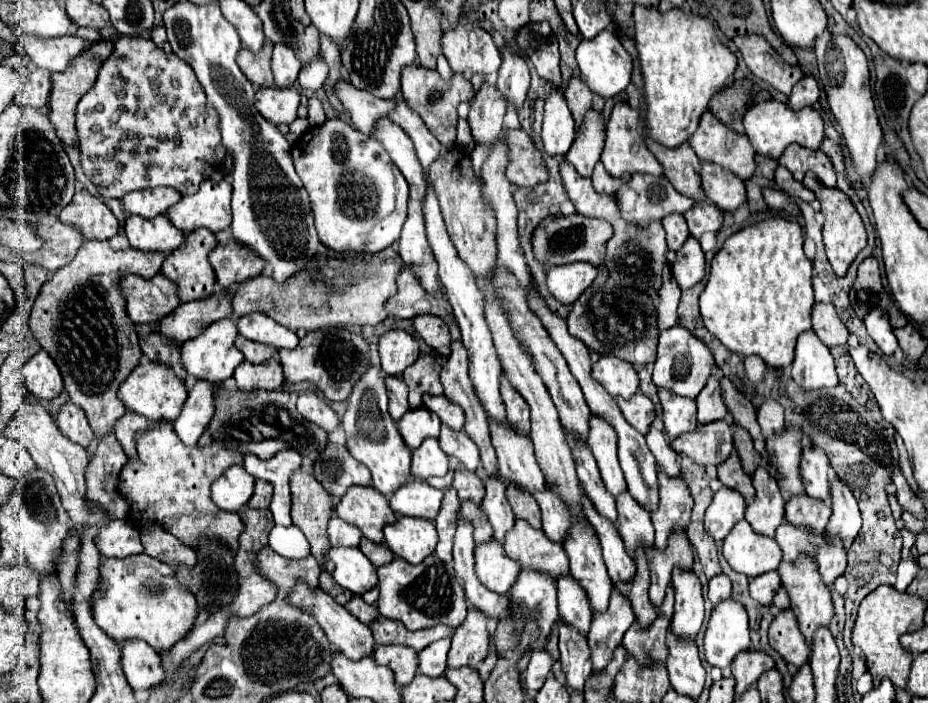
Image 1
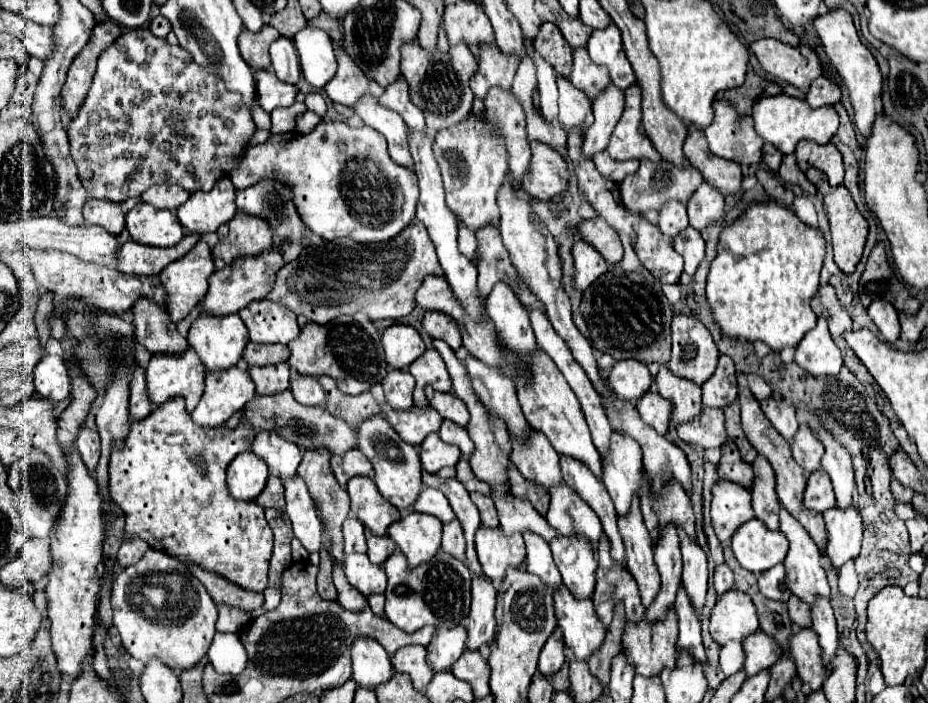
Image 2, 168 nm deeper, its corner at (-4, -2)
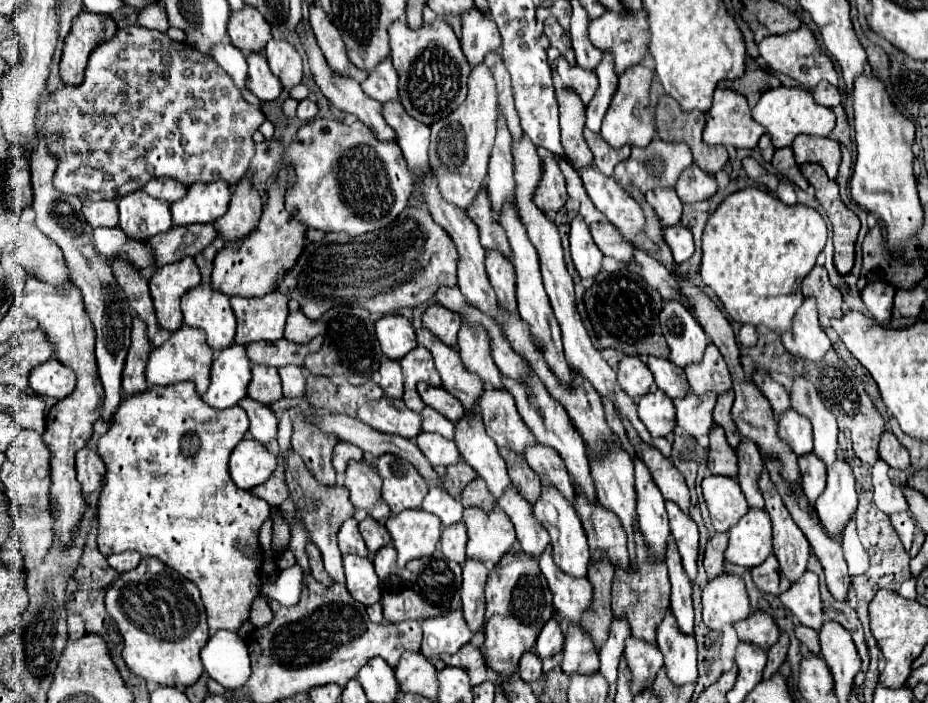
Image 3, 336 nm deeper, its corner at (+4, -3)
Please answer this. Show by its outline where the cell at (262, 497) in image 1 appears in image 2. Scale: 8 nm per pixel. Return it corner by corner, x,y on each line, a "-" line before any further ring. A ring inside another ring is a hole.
270,475
264,491
256,497
256,503
260,507
264,507
264,509
268,509
268,507
282,509
284,507
284,485
282,485
282,479
278,479
276,475

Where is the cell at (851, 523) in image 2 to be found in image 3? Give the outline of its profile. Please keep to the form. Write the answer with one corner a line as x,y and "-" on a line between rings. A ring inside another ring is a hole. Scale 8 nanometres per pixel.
836,460
828,468
828,484
826,490
814,502
818,518
828,534
834,538
842,534
850,516
856,512
856,490
854,490
854,474
852,466
846,460

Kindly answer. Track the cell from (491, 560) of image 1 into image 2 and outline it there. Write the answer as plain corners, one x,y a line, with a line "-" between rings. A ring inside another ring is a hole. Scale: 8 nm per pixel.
480,527
476,531
476,553
482,563
482,571
492,581
502,581
506,569
520,569
526,559
526,549
522,535
514,535
514,539
506,539
502,529
486,529

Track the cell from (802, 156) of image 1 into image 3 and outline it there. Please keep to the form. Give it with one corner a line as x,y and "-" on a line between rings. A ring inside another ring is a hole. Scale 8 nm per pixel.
800,134
794,138
792,148
794,148
794,156
796,156
798,164
804,164
804,162
820,164
830,178
836,178
840,162
842,162
840,142
836,142
832,138

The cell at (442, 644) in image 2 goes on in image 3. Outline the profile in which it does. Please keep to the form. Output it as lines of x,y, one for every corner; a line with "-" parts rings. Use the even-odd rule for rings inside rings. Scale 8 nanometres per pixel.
454,610
436,618
424,618
420,620
420,626
424,632
422,654
426,658
436,658
442,652
454,654
472,638
462,610

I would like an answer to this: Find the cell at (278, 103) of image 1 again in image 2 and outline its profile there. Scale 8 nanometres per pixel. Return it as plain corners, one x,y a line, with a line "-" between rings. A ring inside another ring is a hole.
258,71
254,73
256,79
256,91
258,91
258,103
264,111
272,111
276,107
290,107
296,103
298,87
282,83
272,71

